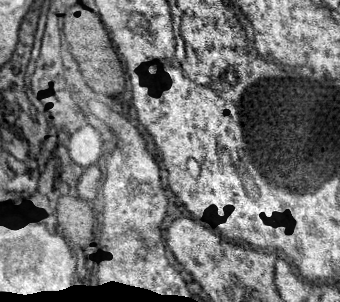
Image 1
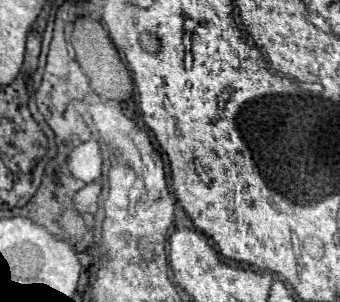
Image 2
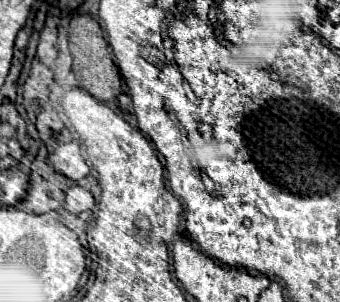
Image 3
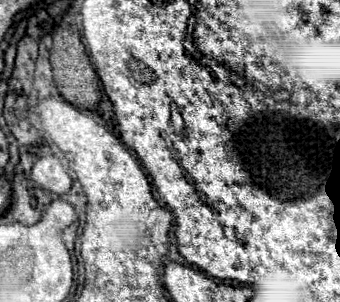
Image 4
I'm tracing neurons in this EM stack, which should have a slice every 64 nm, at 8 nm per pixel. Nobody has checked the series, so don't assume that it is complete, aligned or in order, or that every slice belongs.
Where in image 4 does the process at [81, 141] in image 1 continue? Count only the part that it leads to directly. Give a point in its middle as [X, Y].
[48, 172]

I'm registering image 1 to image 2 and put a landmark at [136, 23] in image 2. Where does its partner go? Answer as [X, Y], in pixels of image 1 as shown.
[125, 9]

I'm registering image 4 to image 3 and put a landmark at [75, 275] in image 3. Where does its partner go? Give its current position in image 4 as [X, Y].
[64, 288]

